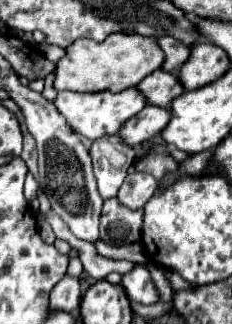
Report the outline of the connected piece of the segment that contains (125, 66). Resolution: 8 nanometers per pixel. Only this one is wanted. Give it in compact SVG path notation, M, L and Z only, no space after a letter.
M110 34L104 42L78 40L66 50L66 56L56 64L56 90L74 90L74 92L98 92L114 90L122 92L130 86L138 86L148 74L162 68L166 56L156 38L140 34Z

